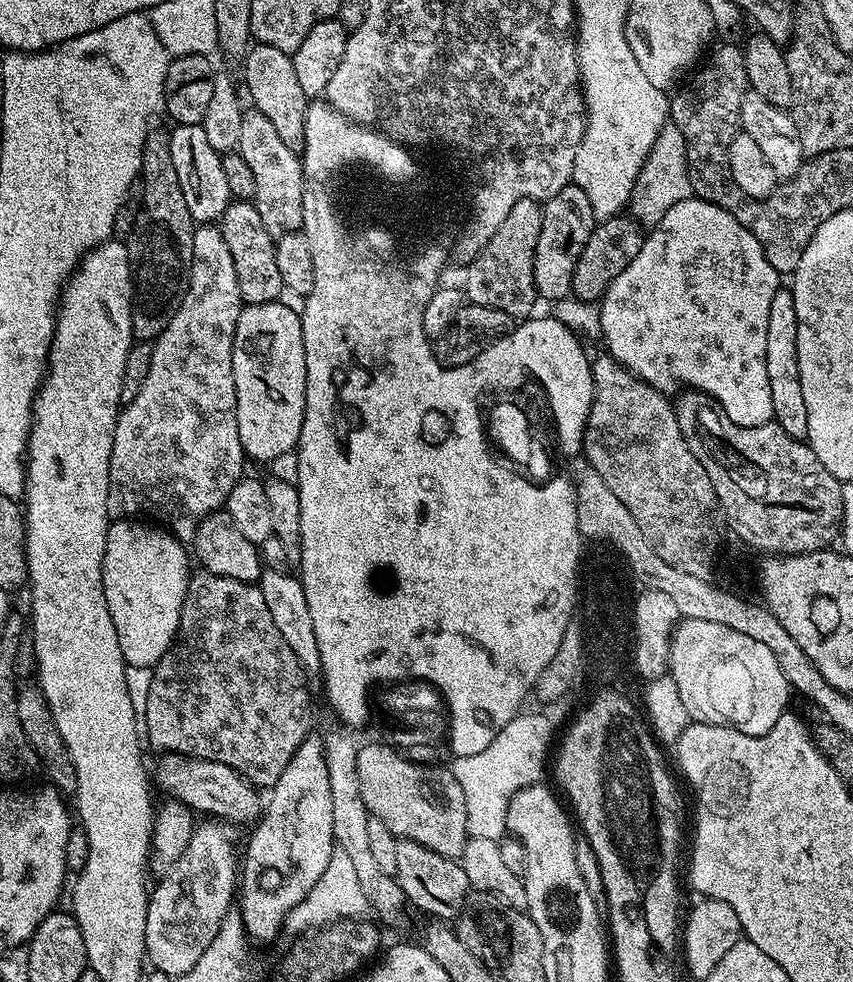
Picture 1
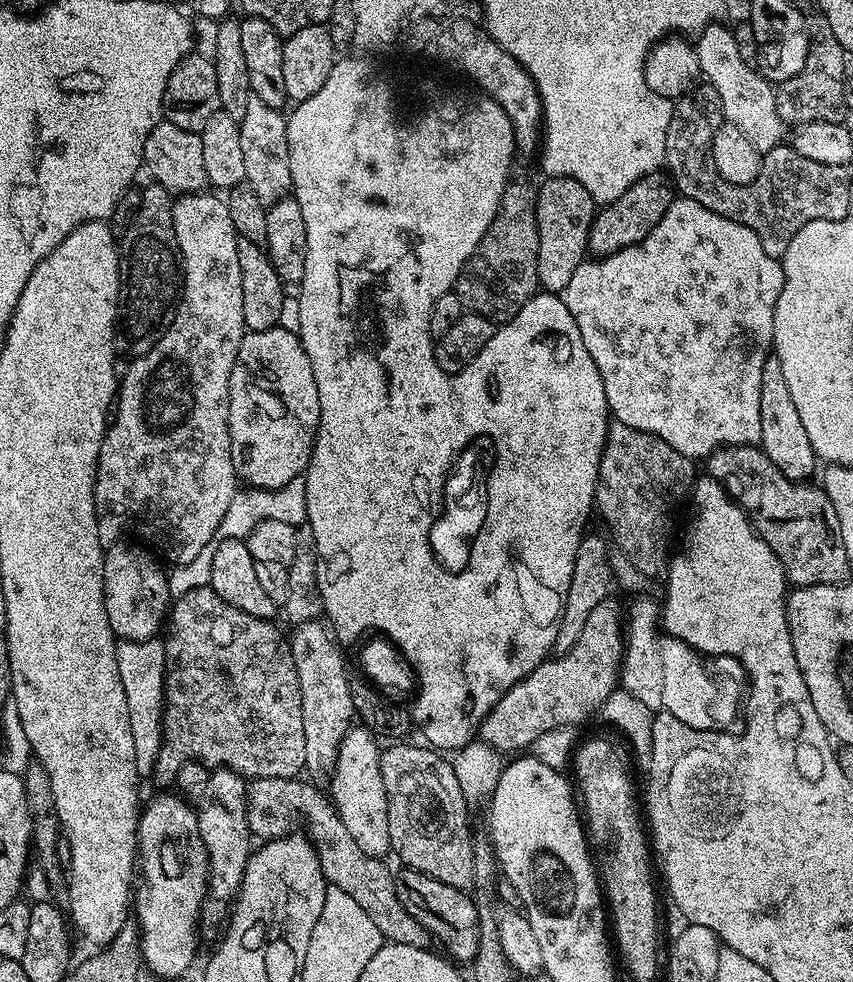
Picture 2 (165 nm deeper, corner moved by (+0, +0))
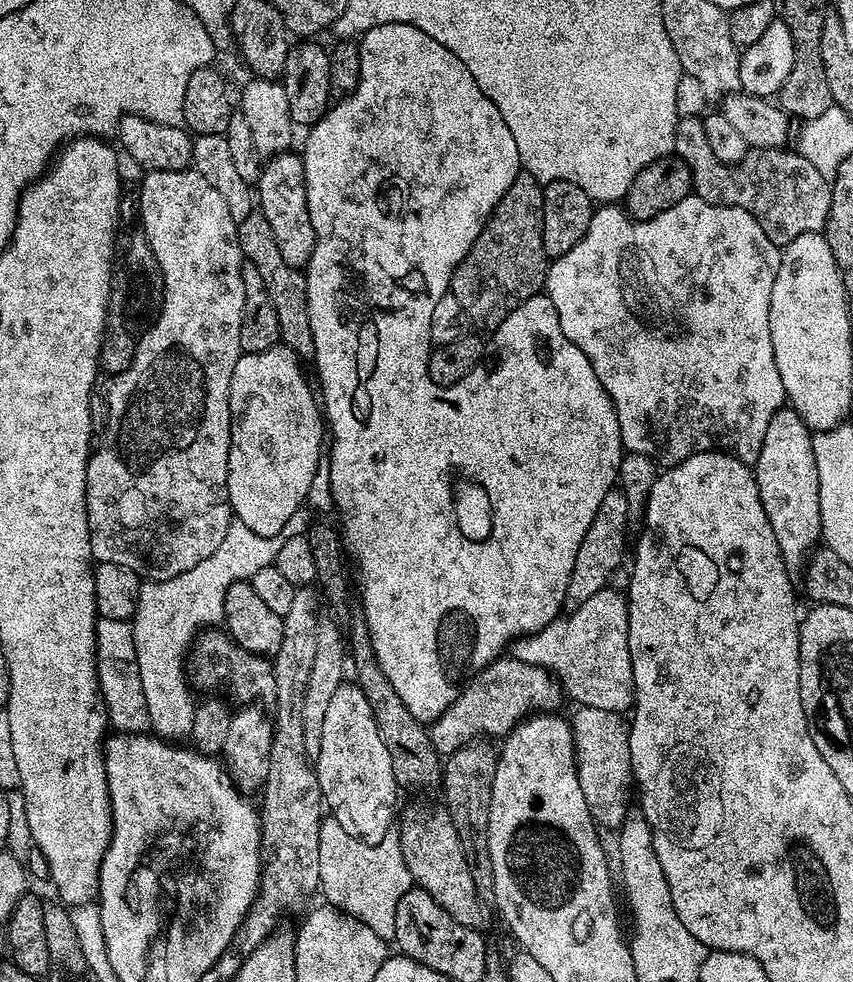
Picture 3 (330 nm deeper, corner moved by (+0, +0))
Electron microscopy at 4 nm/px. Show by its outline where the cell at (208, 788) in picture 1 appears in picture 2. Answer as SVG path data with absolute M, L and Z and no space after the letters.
M262 778L261 780L253 779L247 785L247 807L249 830L253 837L261 841L281 839L296 828L300 823L304 823L303 831L306 833L312 845L316 848L316 853L322 866L322 874L329 885L340 887L350 894L354 901L358 902L361 908L366 910L375 926L378 926L385 941L394 944L405 944L406 946L418 946L419 948L428 948L433 943L431 934L414 917L412 917L402 906L398 898L396 889L396 877L393 869L388 869L384 865L385 861L378 856L371 856L364 853L358 846L358 840L350 838L350 833L346 831L346 826L342 826L342 818L336 813L336 806L332 803L327 795L324 796L315 788L317 785L303 784L300 778Z

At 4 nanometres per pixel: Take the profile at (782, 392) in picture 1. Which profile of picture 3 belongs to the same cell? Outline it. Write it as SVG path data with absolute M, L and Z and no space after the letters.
M792 407L779 408L774 418L770 418L766 438L762 438L762 450L754 465L758 494L762 498L766 518L770 518L784 565L793 578L801 575L810 553L821 539L820 479L818 462L814 462L812 437L813 433Z

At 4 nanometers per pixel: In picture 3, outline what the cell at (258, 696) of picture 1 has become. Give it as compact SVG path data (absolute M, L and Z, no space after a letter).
M204 630L193 639L186 652L186 679L193 689L205 688L208 694L215 688L229 688L234 699L248 700L244 702L260 702L256 700L275 693L273 661L238 646L224 630Z

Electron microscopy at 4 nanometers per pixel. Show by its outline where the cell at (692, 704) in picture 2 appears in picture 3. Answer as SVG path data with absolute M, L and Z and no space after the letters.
M609 586L598 590L598 594L586 598L582 606L571 609L567 613L568 617L565 615L563 618L552 620L535 635L522 636L519 640L513 641L512 654L522 662L551 670L562 685L567 699L569 696L570 699L577 700L577 705L624 714L634 704L632 663L628 649L628 605L625 593L615 592L614 588Z

